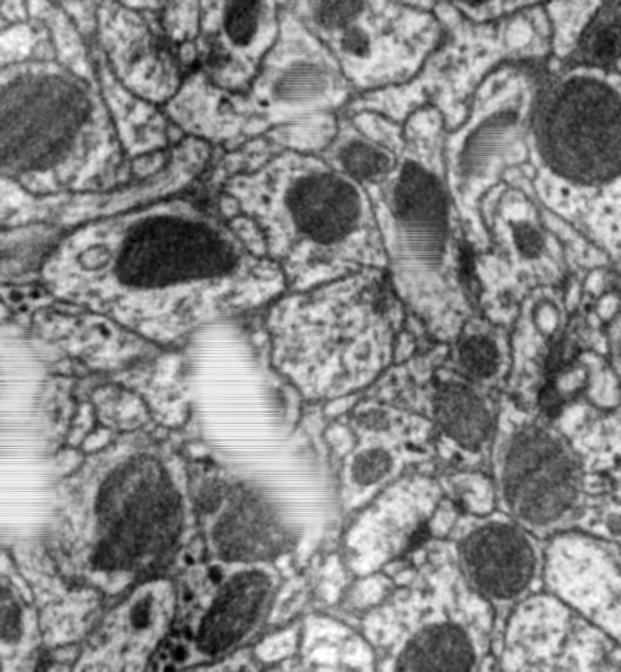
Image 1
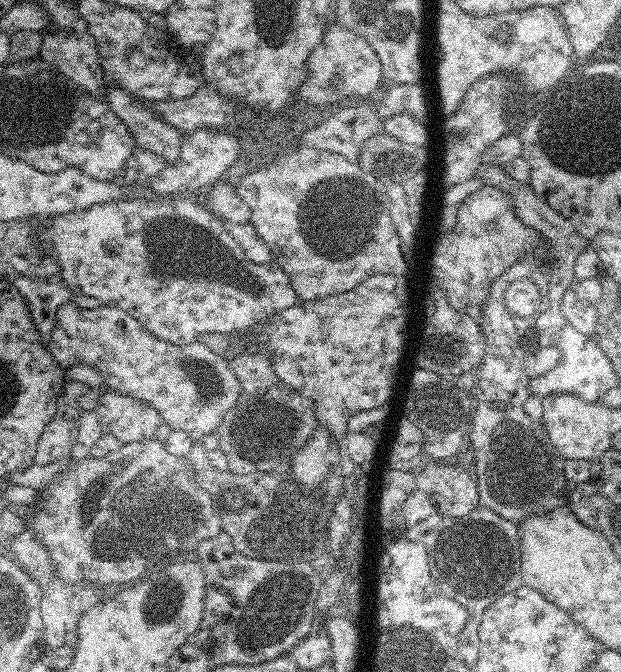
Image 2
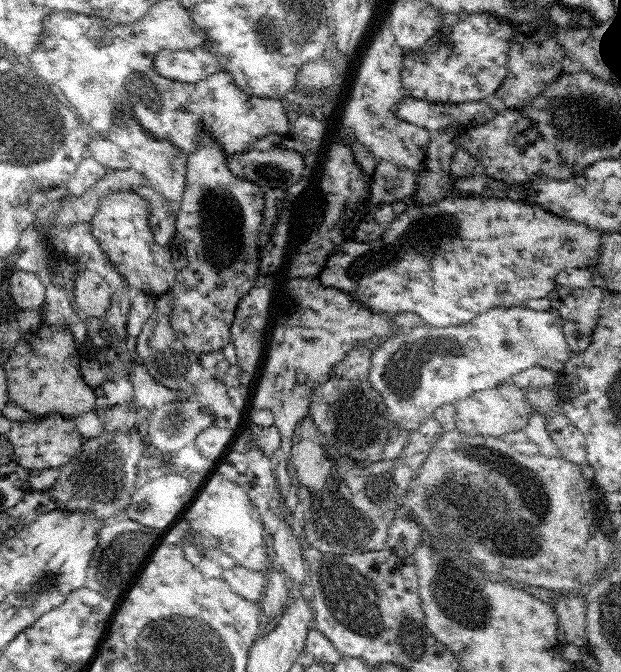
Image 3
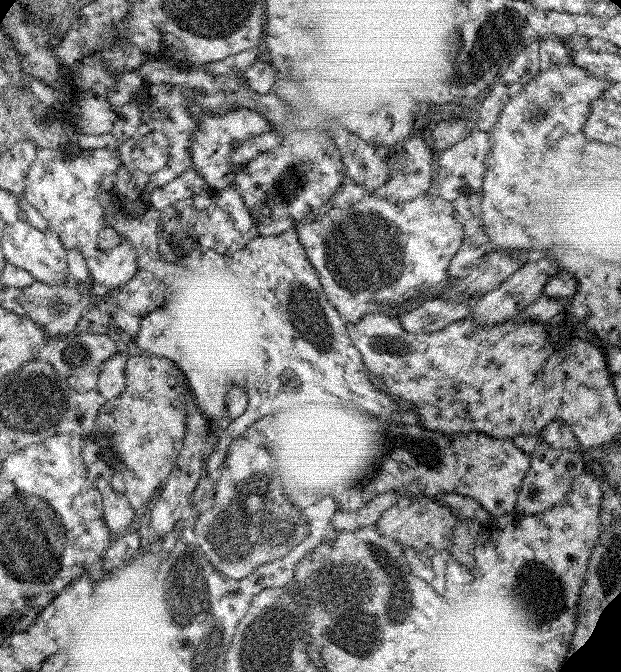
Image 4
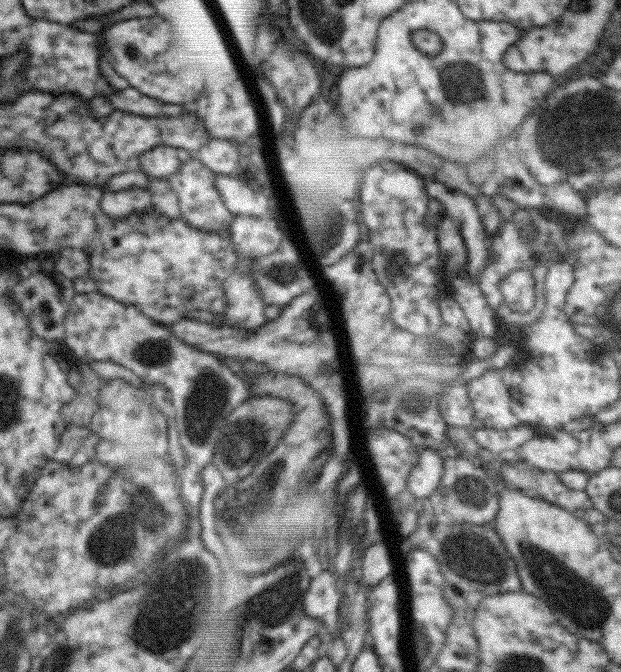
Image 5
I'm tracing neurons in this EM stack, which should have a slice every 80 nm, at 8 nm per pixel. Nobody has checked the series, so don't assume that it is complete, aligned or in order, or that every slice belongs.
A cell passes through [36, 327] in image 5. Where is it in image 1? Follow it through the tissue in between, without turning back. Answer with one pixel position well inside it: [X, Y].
[24, 300]

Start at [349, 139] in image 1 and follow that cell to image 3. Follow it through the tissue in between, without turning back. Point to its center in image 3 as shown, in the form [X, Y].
[276, 169]

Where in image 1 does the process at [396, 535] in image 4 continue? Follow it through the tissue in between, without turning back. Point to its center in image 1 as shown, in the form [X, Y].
[118, 409]

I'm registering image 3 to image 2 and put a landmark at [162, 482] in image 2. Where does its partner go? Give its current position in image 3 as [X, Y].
[452, 471]

